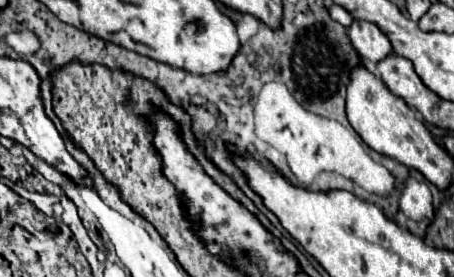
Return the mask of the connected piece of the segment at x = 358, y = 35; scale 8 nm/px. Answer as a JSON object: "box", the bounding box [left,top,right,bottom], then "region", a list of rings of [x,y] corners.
{"box":[347,20,391,62],"region":[[[353,20],[353,24],[347,28],[347,34],[357,48],[361,58],[367,58],[371,62],[383,60],[387,54],[391,54],[391,42],[389,38],[373,24],[365,20]]]}

